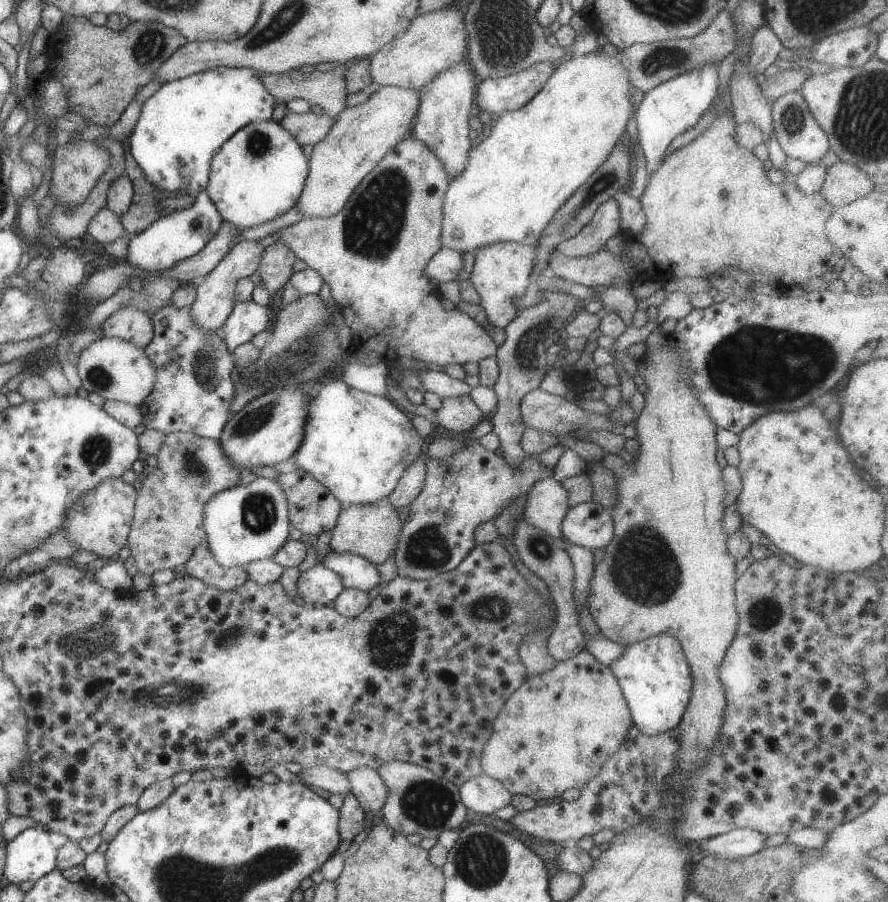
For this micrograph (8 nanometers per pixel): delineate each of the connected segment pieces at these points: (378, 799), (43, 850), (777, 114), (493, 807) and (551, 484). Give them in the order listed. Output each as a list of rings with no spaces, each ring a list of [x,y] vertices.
[[[362,766],[347,774],[351,792],[356,795],[365,812],[376,812],[386,804],[387,786],[377,770]]]
[[[40,826],[29,827],[20,832],[13,840],[6,843],[6,862],[3,876],[12,884],[20,884],[26,880],[37,881],[45,874],[57,868],[57,849],[50,839],[52,836]]]
[[[801,91],[783,94],[771,103],[771,110],[773,112],[773,128],[776,131],[781,150],[785,152],[786,156],[796,158],[807,164],[822,162],[822,158],[830,150],[828,134],[822,130],[814,118]]]
[[[486,774],[469,778],[459,786],[461,802],[478,814],[494,814],[512,802],[510,794],[502,782]]]
[[[553,476],[538,480],[527,494],[524,520],[552,538],[563,537],[562,523],[568,510],[568,493]]]

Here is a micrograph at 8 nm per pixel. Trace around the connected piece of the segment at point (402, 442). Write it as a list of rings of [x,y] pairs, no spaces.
[[[340,377],[323,384],[319,394],[310,398],[302,442],[294,452],[294,467],[304,470],[325,486],[344,506],[370,504],[386,498],[404,476],[408,466],[423,454],[426,440],[412,426],[410,416],[383,396],[348,386]]]

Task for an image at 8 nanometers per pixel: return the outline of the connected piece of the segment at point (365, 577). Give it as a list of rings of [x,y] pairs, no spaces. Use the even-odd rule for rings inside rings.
[[[330,550],[320,562],[339,574],[344,589],[356,588],[362,592],[370,592],[372,588],[383,585],[376,565],[358,554],[336,554]]]

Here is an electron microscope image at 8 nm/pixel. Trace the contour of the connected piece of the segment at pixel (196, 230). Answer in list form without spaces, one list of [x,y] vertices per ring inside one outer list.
[[[207,190],[197,194],[194,204],[183,210],[164,212],[146,230],[133,235],[128,242],[128,253],[124,261],[147,273],[161,273],[174,268],[181,260],[198,254],[210,238],[216,236],[224,220],[211,201]]]

